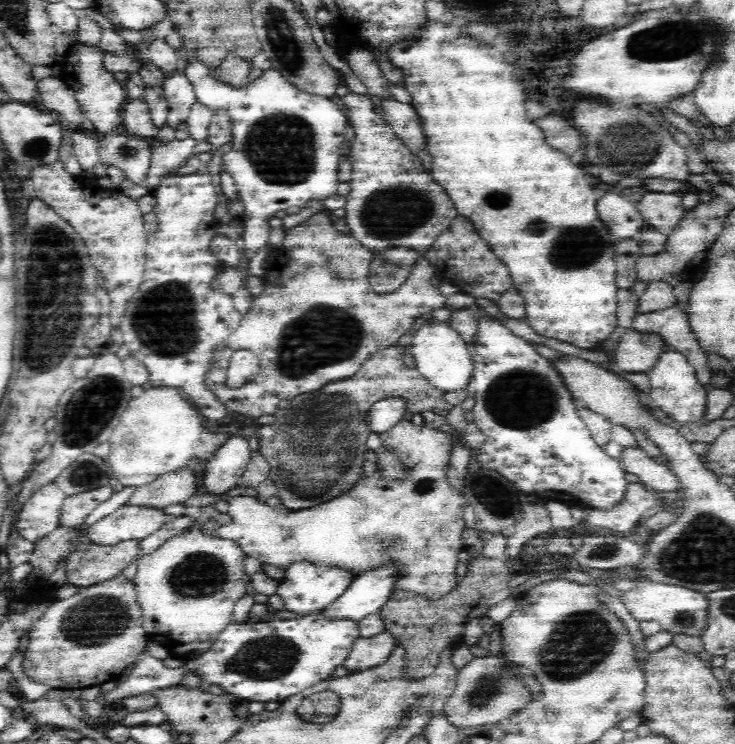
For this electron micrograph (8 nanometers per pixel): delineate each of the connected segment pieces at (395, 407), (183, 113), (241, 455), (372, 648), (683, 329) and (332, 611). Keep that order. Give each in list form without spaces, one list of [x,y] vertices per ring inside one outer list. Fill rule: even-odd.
[[[386,398],[386,400],[376,402],[370,408],[366,422],[374,430],[374,434],[382,434],[382,432],[388,432],[392,426],[398,426],[400,422],[404,422],[406,412],[410,410],[404,398]]]
[[[178,70],[174,74],[170,74],[168,78],[164,78],[164,84],[166,84],[164,96],[168,102],[168,124],[178,128],[178,124],[188,120],[190,110],[196,102],[194,86],[190,84],[190,80],[186,76],[178,74]]]
[[[244,436],[228,438],[226,444],[222,444],[210,460],[206,460],[206,472],[202,478],[206,490],[220,496],[240,486],[240,478],[246,472],[250,458],[250,444]]]
[[[386,630],[378,636],[372,636],[372,638],[358,638],[342,666],[346,668],[348,676],[356,674],[356,672],[372,670],[372,668],[380,666],[382,662],[386,662],[386,658],[390,656],[390,652],[396,646],[398,646],[396,636]]]
[[[670,306],[670,308],[658,310],[654,314],[640,314],[634,320],[632,330],[658,334],[668,344],[668,348],[672,348],[672,350],[676,350],[688,358],[688,362],[696,370],[698,382],[712,388],[714,386],[714,374],[708,372],[710,368],[706,366],[706,354],[704,354],[702,346],[698,344],[698,338],[694,338],[690,326],[692,324],[688,320],[686,308]]]
[[[378,568],[368,570],[352,580],[346,592],[336,598],[330,606],[322,610],[322,616],[328,620],[352,620],[360,622],[370,614],[380,614],[382,606],[390,600],[398,570]]]

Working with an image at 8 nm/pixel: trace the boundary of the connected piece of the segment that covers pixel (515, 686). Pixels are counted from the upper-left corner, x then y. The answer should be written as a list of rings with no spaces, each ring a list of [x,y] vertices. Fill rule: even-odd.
[[[474,658],[466,664],[456,678],[456,688],[446,702],[444,716],[456,728],[492,728],[498,726],[502,720],[510,718],[518,710],[522,710],[530,702],[528,688],[514,676],[512,666],[508,660],[498,658]]]

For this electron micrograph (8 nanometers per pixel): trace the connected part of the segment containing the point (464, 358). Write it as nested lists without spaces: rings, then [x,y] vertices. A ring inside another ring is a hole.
[[[426,324],[414,336],[408,350],[414,356],[416,370],[428,380],[432,390],[438,390],[444,396],[470,390],[470,382],[474,378],[474,354],[472,348],[468,348],[466,342],[454,332],[454,328],[450,328],[450,324]]]

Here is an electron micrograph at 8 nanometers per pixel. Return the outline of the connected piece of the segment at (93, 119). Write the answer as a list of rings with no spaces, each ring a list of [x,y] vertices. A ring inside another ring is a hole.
[[[78,44],[78,46],[68,48],[66,58],[60,64],[62,80],[74,92],[74,98],[80,110],[84,112],[84,118],[88,118],[88,122],[96,128],[94,130],[96,136],[108,136],[108,134],[116,134],[118,130],[122,130],[122,114],[128,102],[124,86],[114,78],[114,72],[108,72],[104,68],[104,54],[106,50],[102,50],[100,46]]]

